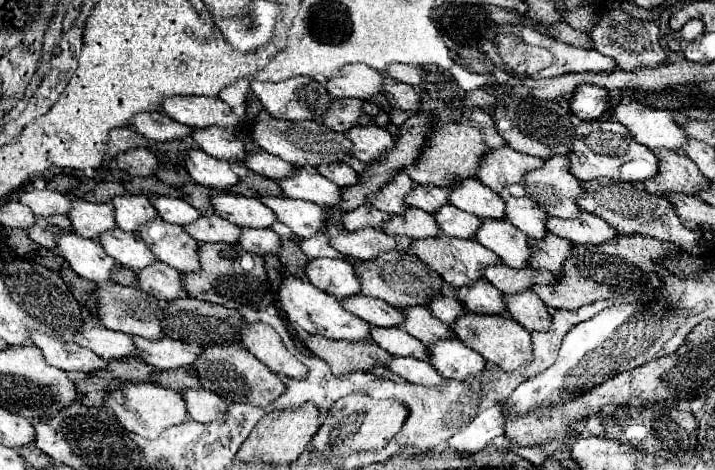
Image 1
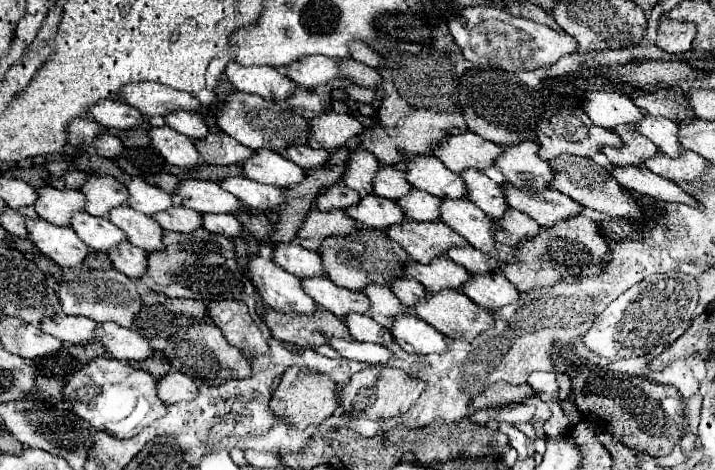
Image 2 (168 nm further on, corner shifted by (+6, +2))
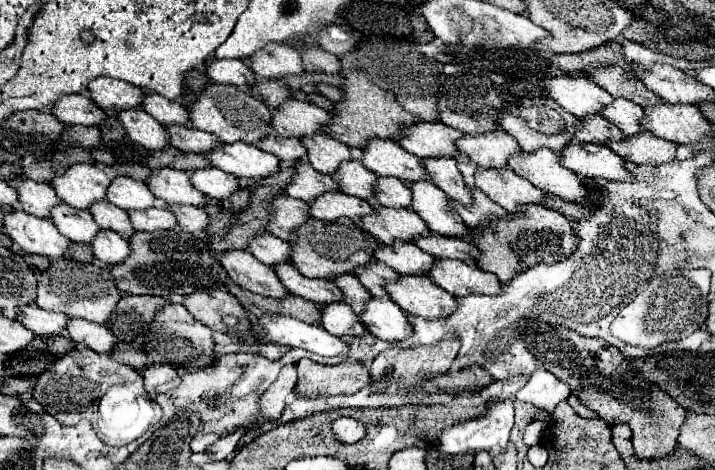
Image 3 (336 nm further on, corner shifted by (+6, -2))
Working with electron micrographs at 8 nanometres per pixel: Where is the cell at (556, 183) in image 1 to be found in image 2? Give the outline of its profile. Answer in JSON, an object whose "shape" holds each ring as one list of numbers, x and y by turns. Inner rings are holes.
{"shape":[[535,141,501,145,501,155,495,159,495,167,509,183,519,189,549,187,549,181,553,177,549,163,539,159]]}

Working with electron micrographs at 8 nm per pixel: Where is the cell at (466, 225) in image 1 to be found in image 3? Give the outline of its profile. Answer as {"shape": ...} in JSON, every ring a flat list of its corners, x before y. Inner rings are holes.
{"shape":[[379,177,375,199,383,207,411,209,411,189,407,189,403,181,397,181,391,177]]}

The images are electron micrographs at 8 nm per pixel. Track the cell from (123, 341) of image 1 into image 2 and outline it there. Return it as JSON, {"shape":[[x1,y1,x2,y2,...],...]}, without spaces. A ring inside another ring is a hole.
{"shape":[[45,317,41,319,41,331,57,337,63,345,79,345,95,339,95,327,97,323,85,317]]}

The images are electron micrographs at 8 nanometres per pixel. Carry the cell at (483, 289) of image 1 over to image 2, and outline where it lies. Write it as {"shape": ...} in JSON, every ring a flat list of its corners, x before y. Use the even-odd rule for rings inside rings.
{"shape":[[437,257,435,261,429,261,425,265,413,261,409,269,405,269,413,279,417,279,425,289,439,291,439,289,461,289,465,281,469,281,469,271,447,257]]}

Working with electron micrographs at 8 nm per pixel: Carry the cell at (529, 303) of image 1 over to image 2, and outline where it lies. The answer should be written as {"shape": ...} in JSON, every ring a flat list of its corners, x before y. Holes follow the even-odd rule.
{"shape":[[471,273,471,279,461,287,461,293,465,293,483,309,499,309,519,299,519,291,515,289,515,285,509,283,501,273]]}

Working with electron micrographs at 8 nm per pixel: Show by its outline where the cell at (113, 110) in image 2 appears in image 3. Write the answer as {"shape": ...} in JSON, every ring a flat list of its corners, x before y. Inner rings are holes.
{"shape":[[69,95,57,101,57,105,51,109,59,117,59,121,65,121,67,125,83,125,83,127,101,127,107,119,107,113,93,105,83,95]]}

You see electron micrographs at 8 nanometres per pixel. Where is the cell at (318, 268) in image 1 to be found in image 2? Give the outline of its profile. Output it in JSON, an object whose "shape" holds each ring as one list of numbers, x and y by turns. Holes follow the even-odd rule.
{"shape":[[277,243,273,249,273,263,285,267,295,277,321,277,323,265,317,251,309,251,293,243]]}

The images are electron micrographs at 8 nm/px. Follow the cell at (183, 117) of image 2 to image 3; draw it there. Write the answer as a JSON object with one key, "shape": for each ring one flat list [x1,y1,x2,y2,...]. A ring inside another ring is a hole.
{"shape":[[147,93,145,101,143,101,143,109,155,117,157,121,161,121,161,125,169,127,169,125,189,125,189,113,183,109,181,103,165,99,157,93]]}

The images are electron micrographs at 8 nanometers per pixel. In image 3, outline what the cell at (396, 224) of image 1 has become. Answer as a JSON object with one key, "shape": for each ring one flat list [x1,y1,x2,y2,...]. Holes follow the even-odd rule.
{"shape":[[341,191,337,193,325,193,325,197,317,197,317,201,311,201,311,211,315,219,321,221,337,221,337,219,361,219,365,215,373,213,373,205,365,199,345,195]]}

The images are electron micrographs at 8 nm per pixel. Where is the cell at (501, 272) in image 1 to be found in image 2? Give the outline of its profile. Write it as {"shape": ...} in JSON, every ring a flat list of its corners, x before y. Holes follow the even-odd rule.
{"shape":[[471,245,447,249,445,255,447,255,451,261,455,261,457,265,463,265,467,271,471,271,471,273,481,273,481,275,487,275,489,271,497,271,497,267,499,267,499,263,501,263,497,257,489,257,487,253,481,253,481,251,473,249]]}

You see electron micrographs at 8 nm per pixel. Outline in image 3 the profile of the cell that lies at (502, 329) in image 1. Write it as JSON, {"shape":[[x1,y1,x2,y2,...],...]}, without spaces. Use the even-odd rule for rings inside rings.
{"shape":[[401,277,401,281,389,283,385,289,403,311,423,319,449,317,457,309,455,297,429,277]]}

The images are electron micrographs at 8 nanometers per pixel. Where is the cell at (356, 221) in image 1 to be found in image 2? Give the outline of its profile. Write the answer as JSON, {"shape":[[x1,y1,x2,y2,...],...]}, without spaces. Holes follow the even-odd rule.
{"shape":[[333,185,333,189,325,189,325,193,321,193,321,197,317,197,317,209,321,211,329,211,329,209,347,209,349,205,357,205,359,201,359,193,353,193,353,189,349,189,347,185]]}

